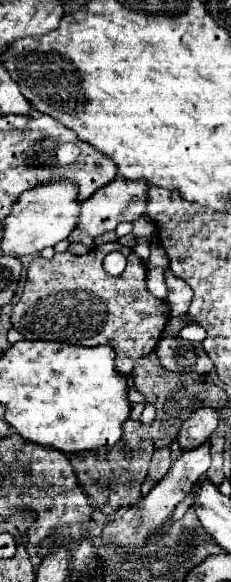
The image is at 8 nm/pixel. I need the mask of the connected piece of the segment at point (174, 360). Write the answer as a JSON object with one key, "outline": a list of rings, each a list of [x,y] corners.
{"outline":[[[162,337],[158,343],[158,355],[168,371],[210,373],[214,369],[212,359],[206,355],[200,343],[192,343],[188,347],[188,341],[182,341],[180,337]]]}

